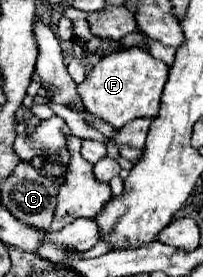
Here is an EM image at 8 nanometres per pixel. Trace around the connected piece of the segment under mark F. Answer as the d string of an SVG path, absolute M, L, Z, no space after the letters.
M126 48L120 52L106 54L86 76L82 84L78 84L80 96L84 98L84 106L88 112L96 114L104 122L114 128L122 128L124 124L148 116L154 118L160 110L162 90L168 78L168 66L156 60L148 50L142 48Z

